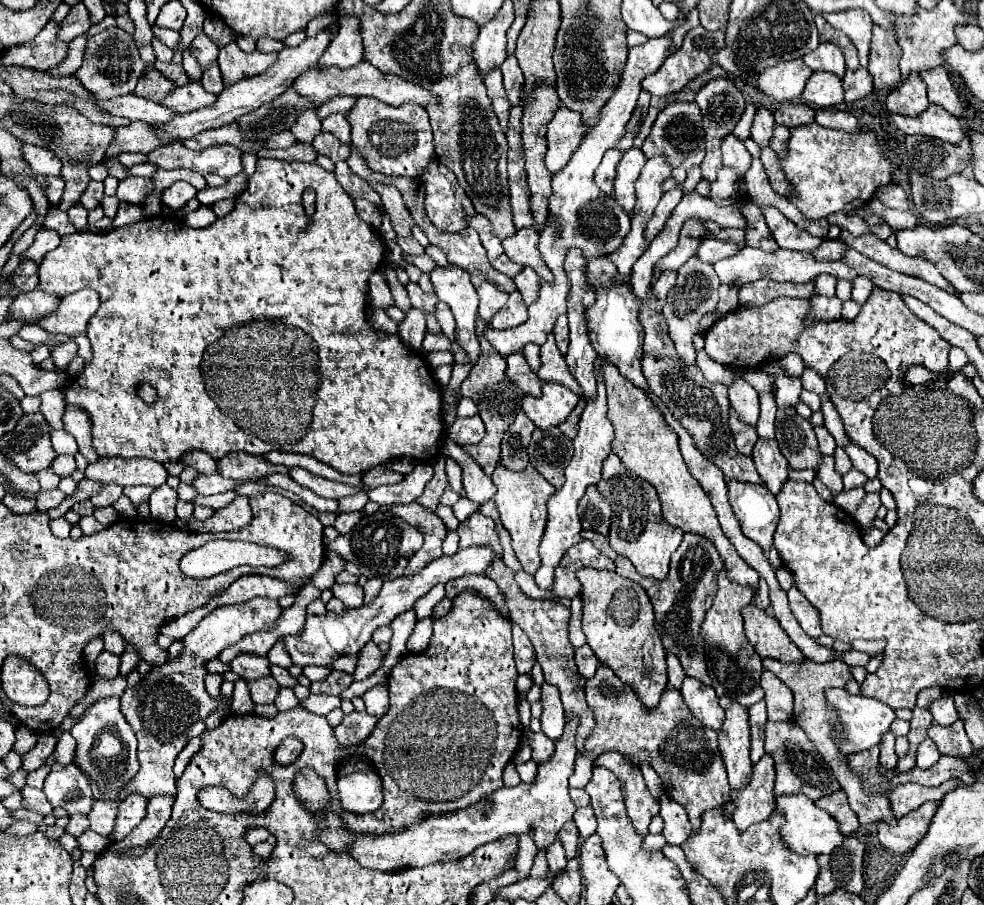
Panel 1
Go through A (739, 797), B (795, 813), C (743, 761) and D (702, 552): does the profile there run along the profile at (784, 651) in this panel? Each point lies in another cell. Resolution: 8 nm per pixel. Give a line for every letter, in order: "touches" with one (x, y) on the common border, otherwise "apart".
A: apart
B: apart
C: apart
D: apart

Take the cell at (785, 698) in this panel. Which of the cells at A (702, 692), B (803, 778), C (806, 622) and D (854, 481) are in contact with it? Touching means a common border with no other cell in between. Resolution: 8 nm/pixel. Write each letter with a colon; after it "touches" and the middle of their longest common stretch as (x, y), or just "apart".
A: apart
B: touches (779, 720)
C: apart
D: apart

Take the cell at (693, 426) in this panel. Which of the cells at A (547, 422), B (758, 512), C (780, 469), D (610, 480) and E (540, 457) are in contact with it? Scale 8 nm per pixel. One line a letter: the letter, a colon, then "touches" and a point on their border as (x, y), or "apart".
A: apart
B: touches (745, 482)
C: touches (757, 470)
D: apart
E: apart

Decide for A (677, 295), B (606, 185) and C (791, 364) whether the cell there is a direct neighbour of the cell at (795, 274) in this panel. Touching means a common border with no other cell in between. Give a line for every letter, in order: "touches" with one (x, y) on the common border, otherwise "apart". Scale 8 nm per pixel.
A: touches (716, 274)
B: apart
C: apart

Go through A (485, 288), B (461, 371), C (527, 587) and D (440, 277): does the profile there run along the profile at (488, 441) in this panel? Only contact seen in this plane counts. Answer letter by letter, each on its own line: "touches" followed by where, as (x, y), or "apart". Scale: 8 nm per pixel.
A: touches (483, 319)
B: touches (466, 377)
C: apart
D: touches (478, 340)

